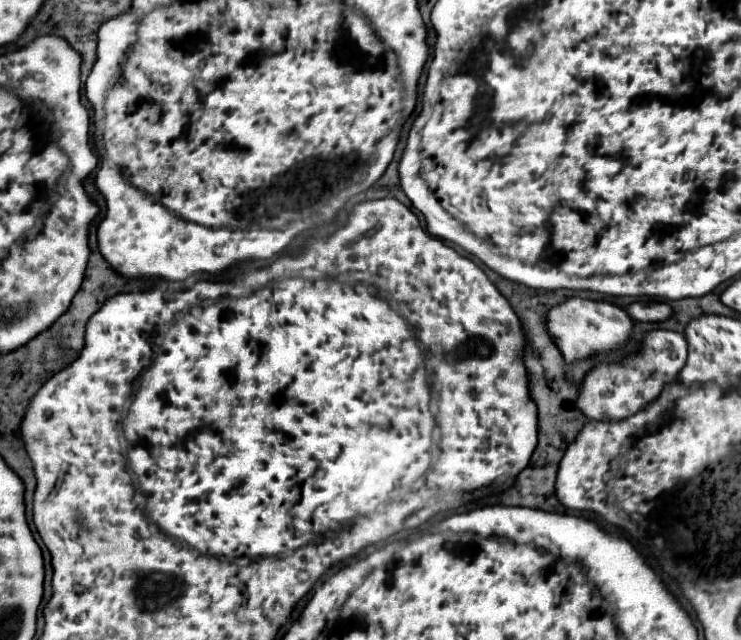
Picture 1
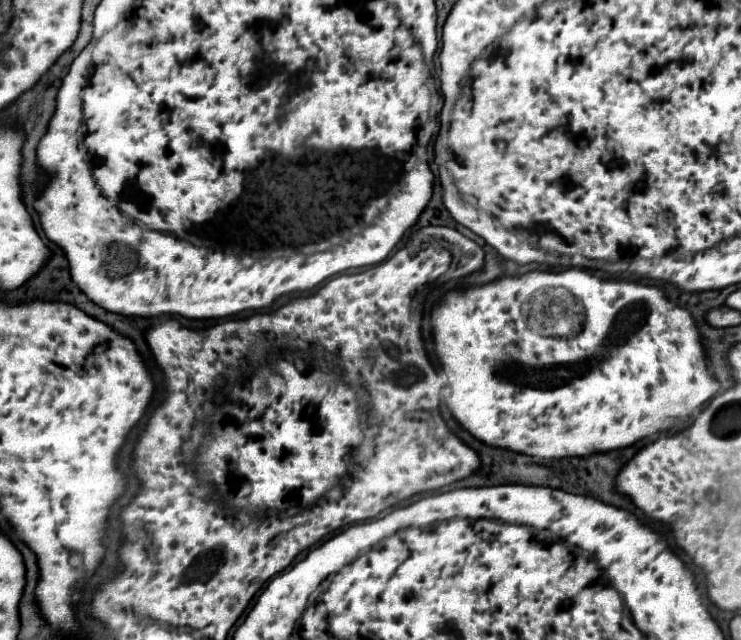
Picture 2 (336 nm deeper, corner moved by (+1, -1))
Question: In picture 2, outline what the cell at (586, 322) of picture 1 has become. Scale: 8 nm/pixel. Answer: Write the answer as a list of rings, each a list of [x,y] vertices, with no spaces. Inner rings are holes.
[[[568,268],[560,272],[530,272],[520,278],[500,278],[486,286],[476,286],[464,292],[450,292],[444,296],[440,304],[436,304],[431,310],[431,335],[434,341],[433,352],[436,352],[438,366],[444,368],[444,376],[450,386],[450,396],[441,399],[440,411],[446,422],[446,418],[453,420],[464,430],[468,430],[474,438],[508,448],[514,452],[530,454],[538,460],[548,458],[566,458],[566,456],[588,456],[594,452],[608,452],[616,448],[630,446],[650,434],[664,432],[682,420],[690,418],[696,408],[700,408],[704,402],[708,402],[720,384],[714,380],[712,372],[706,366],[704,360],[704,348],[700,344],[700,334],[696,330],[694,318],[674,302],[670,302],[662,288],[658,286],[646,286],[636,284],[630,280],[602,280],[586,270],[580,268]],[[506,344],[516,344],[520,348],[520,356],[516,360],[504,356],[502,348]]]

